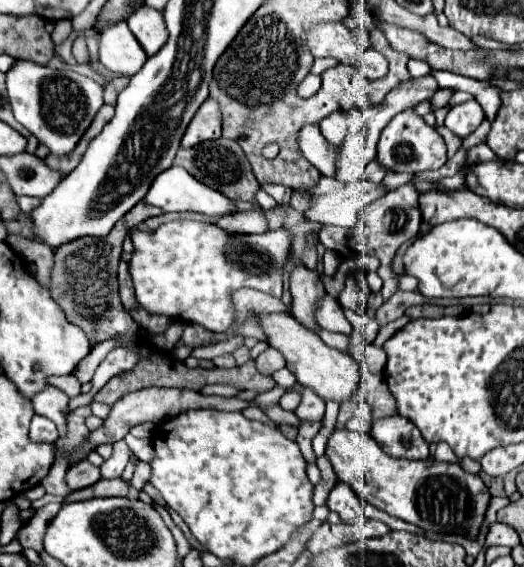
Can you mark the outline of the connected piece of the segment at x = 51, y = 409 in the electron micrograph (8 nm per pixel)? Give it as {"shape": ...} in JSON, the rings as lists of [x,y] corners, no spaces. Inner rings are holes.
{"shape":[[[49,385],[45,391],[37,393],[35,399],[31,399],[33,409],[37,415],[43,415],[47,419],[51,419],[57,427],[59,427],[59,437],[67,435],[67,405],[69,405],[69,397],[59,391],[57,387]]]}

